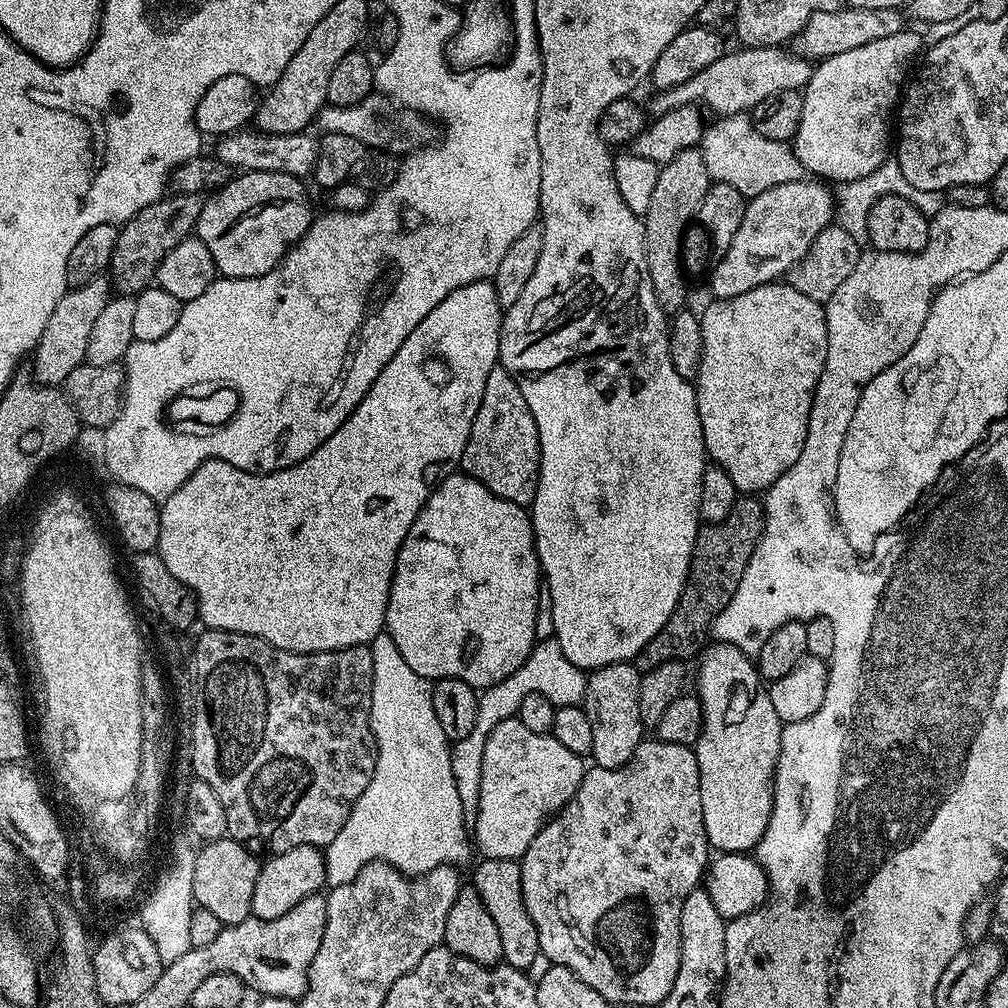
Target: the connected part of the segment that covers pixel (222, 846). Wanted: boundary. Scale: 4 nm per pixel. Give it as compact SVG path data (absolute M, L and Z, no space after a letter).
M231 838L210 840L204 849L196 852L194 878L192 879L192 899L197 905L218 918L221 926L237 924L247 920L252 910L254 882L258 882L261 861L257 853L251 852L245 844Z

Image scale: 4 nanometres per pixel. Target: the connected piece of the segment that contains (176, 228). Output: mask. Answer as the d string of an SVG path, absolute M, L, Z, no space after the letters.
M176 192L175 194L168 194L161 199L155 200L150 206L138 210L138 214L134 214L134 218L127 220L120 228L118 242L114 242L114 254L112 255L110 265L111 287L117 293L126 296L136 296L137 293L149 287L155 281L156 271L162 262L162 258L166 258L166 254L170 254L170 250L174 250L174 246L178 246L178 242L182 242L187 236L195 233L196 223L202 214L202 206L205 199L206 196L203 192Z

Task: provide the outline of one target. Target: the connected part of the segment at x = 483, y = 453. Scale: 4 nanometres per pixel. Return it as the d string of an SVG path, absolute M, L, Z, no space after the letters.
M498 366L490 370L490 378L486 378L486 390L482 390L482 402L478 406L478 414L474 414L474 422L470 426L470 438L460 459L460 468L463 475L472 476L478 482L482 482L486 490L498 494L498 498L506 498L506 502L528 506L536 496L540 477L538 426L534 426L534 414L530 414L530 406L526 406L522 390L514 382L512 373L504 368Z

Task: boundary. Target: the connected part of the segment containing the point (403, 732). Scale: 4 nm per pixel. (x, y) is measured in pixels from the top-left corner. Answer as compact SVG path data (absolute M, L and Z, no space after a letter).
M387 631L379 632L373 638L370 647L372 649L372 657L374 658L372 714L375 727L378 729L376 732L376 765L374 766L374 774L370 778L366 790L362 790L362 798L358 798L358 802L354 806L350 818L346 818L346 826L342 826L342 830L338 830L334 842L330 842L328 847L323 849L324 879L332 888L349 884L362 870L362 866L366 866L372 860L380 860L383 864L394 866L398 871L404 873L405 876L424 876L430 870L434 870L443 864L460 866L460 863L468 856L468 844L470 848L470 829L464 825L462 798L458 798L458 786L454 778L454 770L452 769L452 749L450 747L450 741L446 738L446 730L442 730L442 725L438 723L438 714L434 714L434 702L432 701L433 685L429 681L423 680L418 674L414 674L414 670L410 670L410 666L406 666L406 658L402 658L402 654L398 654L398 646L394 646L394 638L390 638Z

